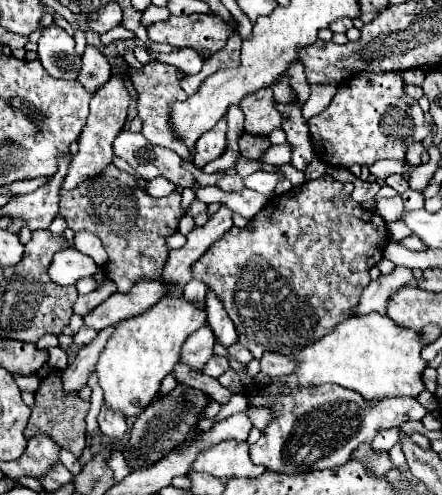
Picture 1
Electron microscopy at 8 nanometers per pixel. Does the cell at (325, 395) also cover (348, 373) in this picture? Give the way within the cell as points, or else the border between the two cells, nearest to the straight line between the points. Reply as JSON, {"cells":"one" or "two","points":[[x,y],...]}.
{"cells":"two","points":[[294,379],[303,388],[323,384],[339,385],[343,388],[354,390],[370,402],[399,396],[416,398]]}

